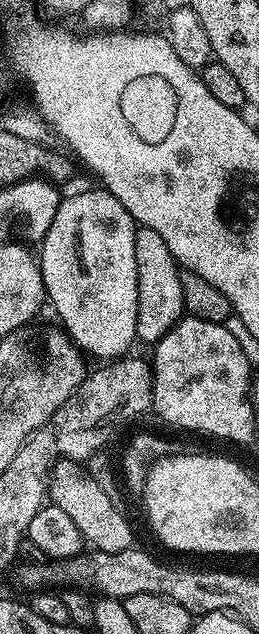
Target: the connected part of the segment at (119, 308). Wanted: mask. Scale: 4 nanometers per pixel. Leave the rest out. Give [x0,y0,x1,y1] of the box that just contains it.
[39,191,138,361]

